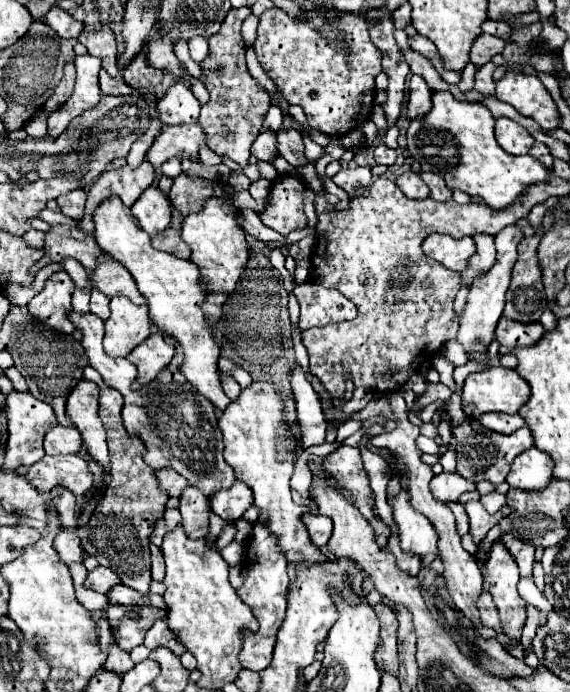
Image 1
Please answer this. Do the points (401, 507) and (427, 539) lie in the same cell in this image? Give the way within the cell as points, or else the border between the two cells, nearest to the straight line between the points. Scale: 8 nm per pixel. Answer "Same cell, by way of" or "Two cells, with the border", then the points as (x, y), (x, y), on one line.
Same cell, by way of (413, 525)

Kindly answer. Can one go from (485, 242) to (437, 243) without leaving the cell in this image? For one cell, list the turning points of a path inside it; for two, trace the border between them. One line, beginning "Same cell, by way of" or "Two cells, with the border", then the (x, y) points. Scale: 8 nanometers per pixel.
Two cells, with the border (461, 273), (467, 270), (470, 264), (471, 256), (474, 256), (475, 252), (477, 251), (477, 247), (475, 241), (473, 240), (473, 237)

